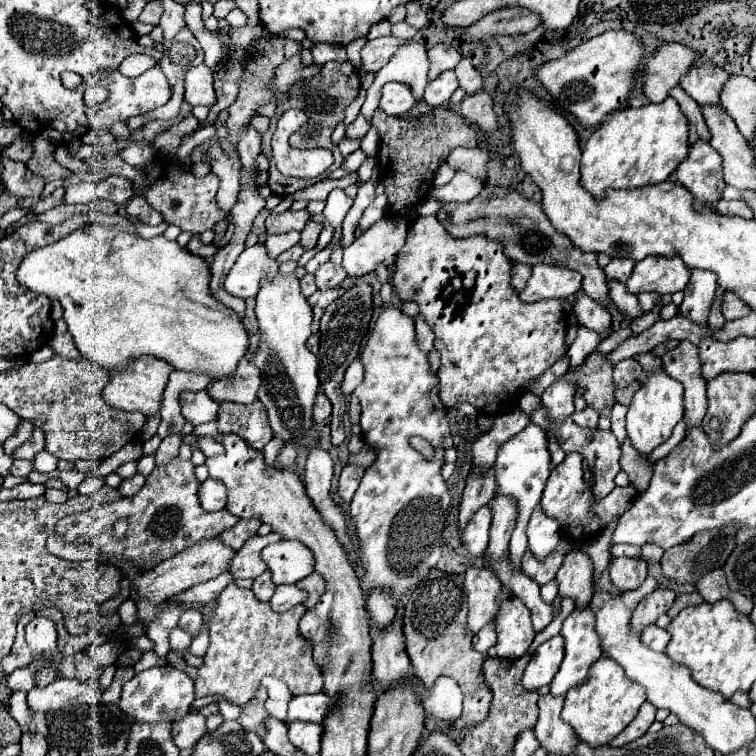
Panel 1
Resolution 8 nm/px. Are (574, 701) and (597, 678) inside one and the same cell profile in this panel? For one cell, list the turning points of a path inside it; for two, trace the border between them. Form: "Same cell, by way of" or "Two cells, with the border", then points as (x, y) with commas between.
Same cell, by way of (587, 691)

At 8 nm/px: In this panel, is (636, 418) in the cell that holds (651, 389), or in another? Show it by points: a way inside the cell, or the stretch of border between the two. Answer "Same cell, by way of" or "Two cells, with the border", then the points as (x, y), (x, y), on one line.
Same cell, by way of (647, 407)

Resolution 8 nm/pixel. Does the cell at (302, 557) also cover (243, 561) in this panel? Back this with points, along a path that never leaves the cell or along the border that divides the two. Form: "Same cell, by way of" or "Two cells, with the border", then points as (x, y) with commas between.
Two cells, with the border (267, 569), (265, 562), (262, 560), (262, 557), (260, 556), (260, 552), (266, 546), (279, 542), (281, 539)

